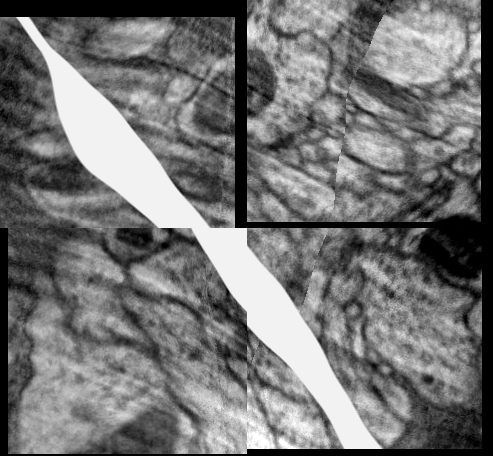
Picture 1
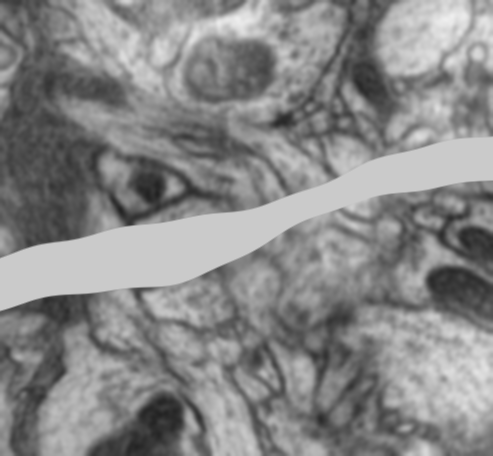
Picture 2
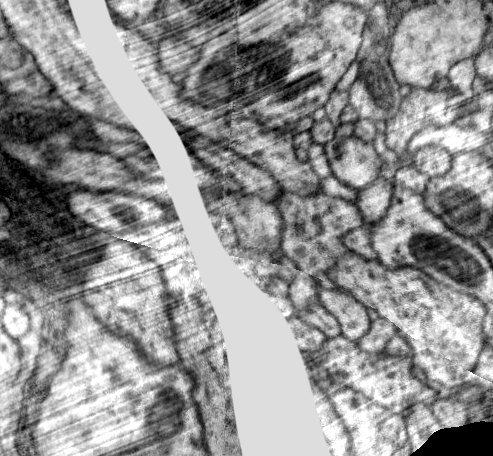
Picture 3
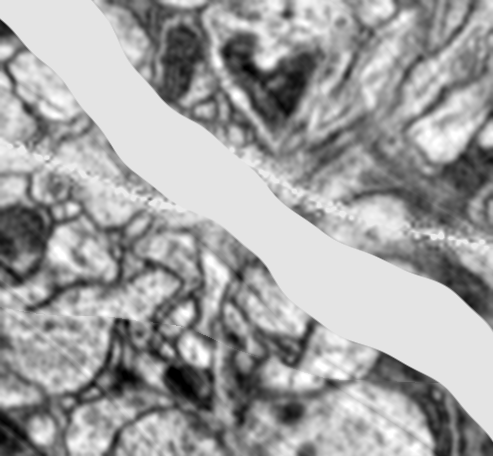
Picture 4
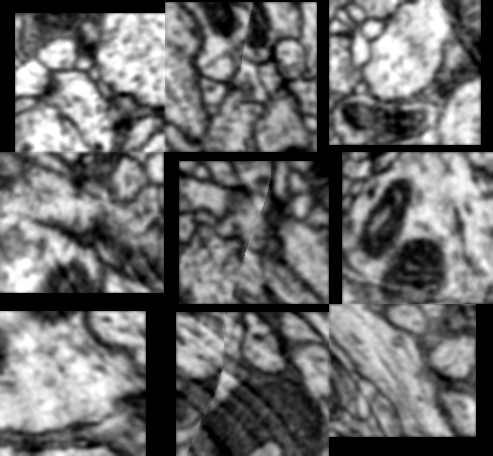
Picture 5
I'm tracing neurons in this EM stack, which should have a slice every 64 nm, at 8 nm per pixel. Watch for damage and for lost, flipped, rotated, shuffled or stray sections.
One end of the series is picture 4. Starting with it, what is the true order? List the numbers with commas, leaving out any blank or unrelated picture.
4, 5, 3, 2, 1

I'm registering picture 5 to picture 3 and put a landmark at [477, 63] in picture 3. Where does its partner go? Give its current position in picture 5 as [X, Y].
[381, 12]

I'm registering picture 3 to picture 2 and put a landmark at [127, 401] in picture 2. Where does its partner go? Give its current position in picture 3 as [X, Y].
[134, 401]

